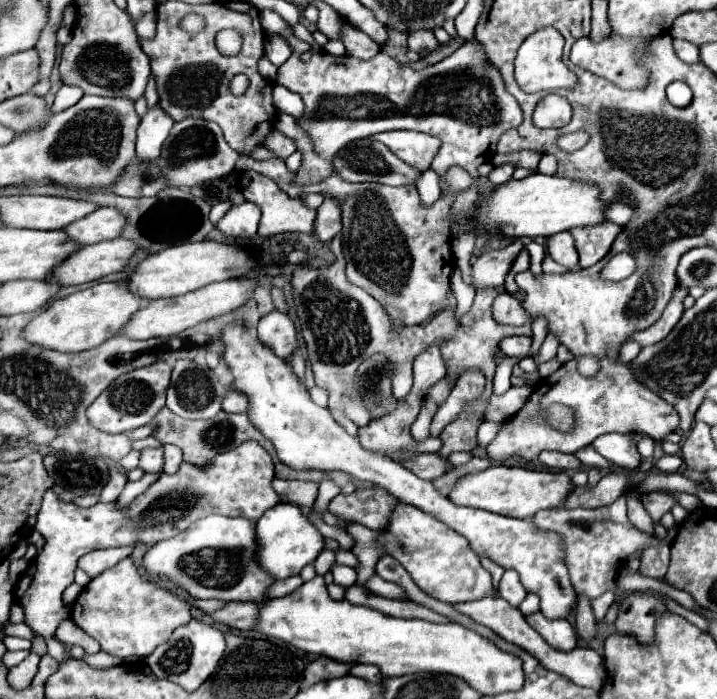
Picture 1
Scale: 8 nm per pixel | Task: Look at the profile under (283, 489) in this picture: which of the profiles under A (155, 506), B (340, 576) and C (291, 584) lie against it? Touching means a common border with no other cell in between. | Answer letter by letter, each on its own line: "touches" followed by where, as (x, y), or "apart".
A: touches (275, 490)
B: apart
C: apart

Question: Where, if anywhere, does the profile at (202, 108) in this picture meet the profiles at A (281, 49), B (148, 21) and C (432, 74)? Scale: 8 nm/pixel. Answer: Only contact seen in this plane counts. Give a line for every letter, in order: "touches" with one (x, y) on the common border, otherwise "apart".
A: touches (264, 44)
B: touches (155, 29)
C: touches (261, 24)

